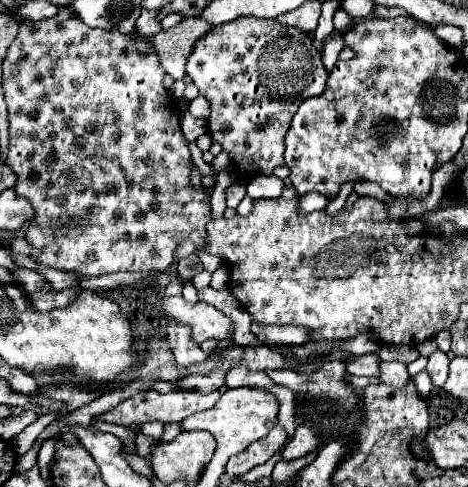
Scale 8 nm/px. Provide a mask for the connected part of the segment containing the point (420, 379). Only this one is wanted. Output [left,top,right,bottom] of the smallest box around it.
[412,371,434,397]

